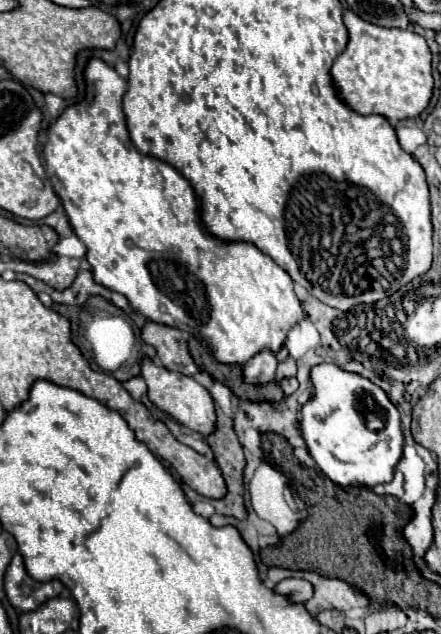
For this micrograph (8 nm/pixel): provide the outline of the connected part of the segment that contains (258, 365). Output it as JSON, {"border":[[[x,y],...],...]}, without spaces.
{"border":[[[262,350],[252,360],[246,362],[244,378],[246,378],[246,382],[252,382],[252,384],[270,382],[270,380],[274,380],[276,366],[278,366],[276,354],[272,354],[272,350]]]}

